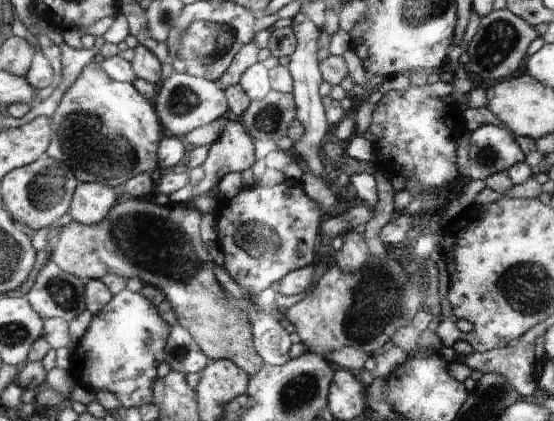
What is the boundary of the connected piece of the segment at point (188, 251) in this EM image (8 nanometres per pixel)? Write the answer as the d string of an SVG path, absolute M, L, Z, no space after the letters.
M124 196L112 213L98 225L86 225L74 220L56 231L60 238L57 247L51 250L50 260L63 270L80 279L104 279L105 275L115 273L125 278L139 277L145 285L158 286L165 292L168 302L177 315L177 321L198 344L200 351L210 360L227 359L236 364L248 376L254 376L262 370L265 363L254 350L250 322L239 306L220 286L214 275L214 262L202 246L198 224L200 216L190 205L168 203L156 204L150 198L138 199Z

